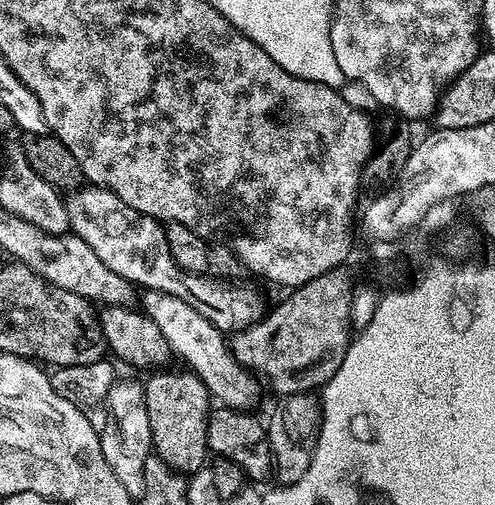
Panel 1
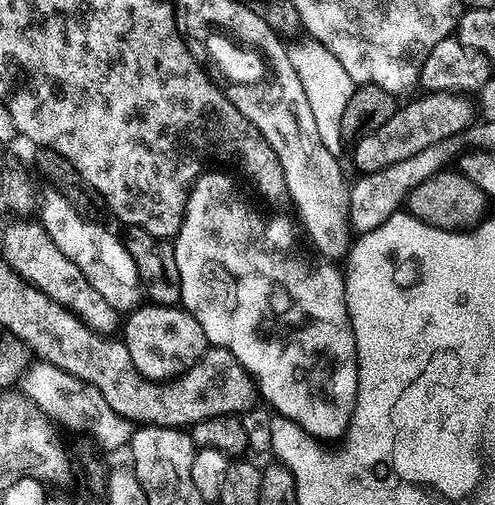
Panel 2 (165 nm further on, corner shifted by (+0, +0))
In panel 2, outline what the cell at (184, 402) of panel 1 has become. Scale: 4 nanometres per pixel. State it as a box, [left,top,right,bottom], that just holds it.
[122,302,210,380]

